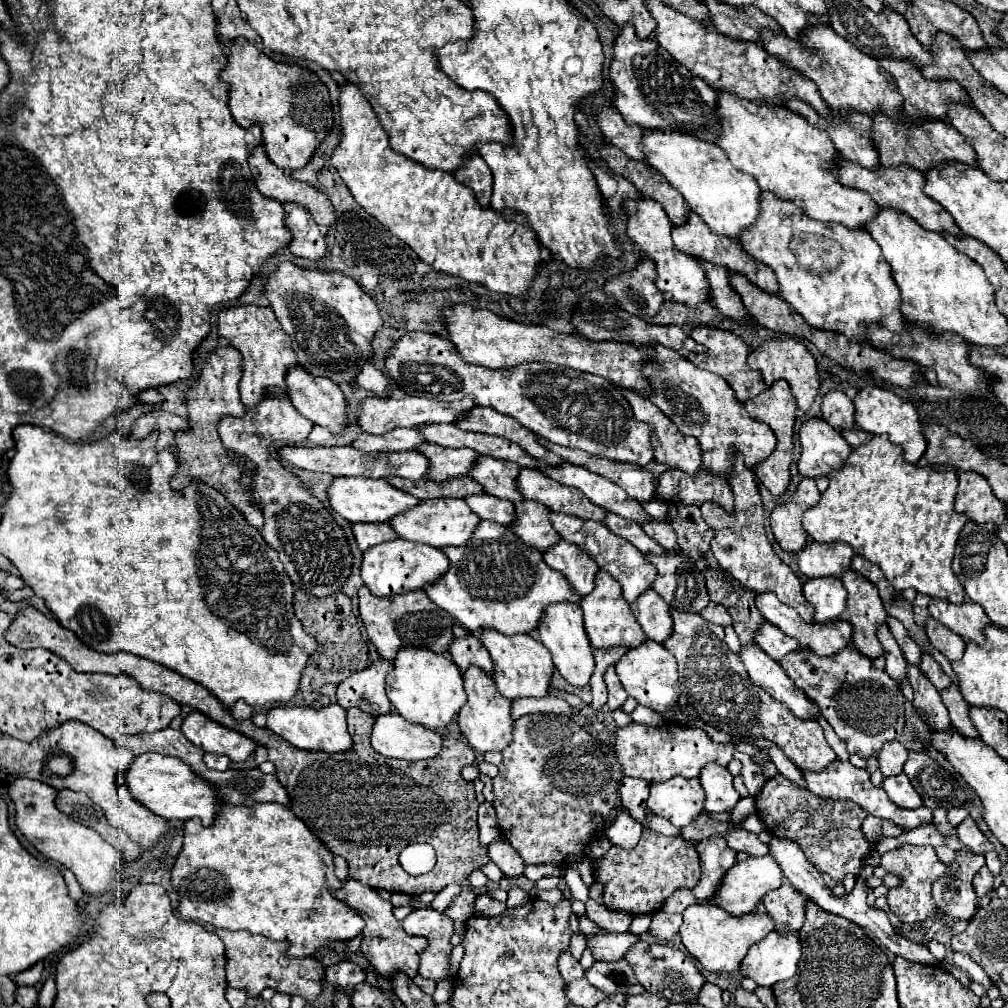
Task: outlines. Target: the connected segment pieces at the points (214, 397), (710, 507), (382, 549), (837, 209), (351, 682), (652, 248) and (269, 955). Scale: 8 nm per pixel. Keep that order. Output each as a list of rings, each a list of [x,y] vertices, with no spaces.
[[[220,341],[220,345],[214,351],[206,353],[200,377],[186,391],[184,403],[186,403],[186,409],[188,409],[188,425],[190,427],[180,429],[176,433],[174,447],[176,447],[178,469],[176,469],[170,485],[174,489],[182,489],[194,479],[202,481],[202,483],[208,483],[208,485],[216,487],[220,493],[224,493],[224,497],[242,511],[242,515],[248,519],[248,523],[258,529],[258,527],[264,525],[262,509],[258,509],[254,505],[254,499],[252,499],[252,493],[250,493],[248,485],[242,485],[242,481],[240,481],[242,469],[236,467],[228,459],[228,451],[222,447],[222,441],[220,441],[218,431],[216,431],[218,421],[224,415],[234,415],[234,417],[244,415],[244,405],[242,405],[240,393],[238,393],[238,381],[240,381],[240,369],[242,369],[240,365],[242,365],[240,351],[234,349],[232,345],[228,345],[226,341]]]
[[[744,457],[736,459],[732,475],[728,477],[728,483],[730,483],[732,493],[734,493],[734,509],[732,509],[732,513],[724,511],[714,501],[700,505],[704,521],[716,531],[716,537],[710,543],[714,557],[718,559],[718,563],[720,563],[720,567],[724,571],[728,571],[736,581],[740,581],[740,585],[752,589],[754,593],[774,591],[780,601],[784,601],[786,605],[794,607],[804,621],[812,623],[812,613],[814,611],[812,611],[812,605],[802,595],[802,583],[800,583],[798,575],[786,563],[782,563],[778,559],[778,555],[774,553],[774,549],[772,549],[772,545],[770,545],[770,541],[766,537],[758,483],[756,483],[754,473],[748,471],[748,467],[744,465]]]
[[[394,539],[388,543],[380,543],[362,553],[360,575],[364,585],[376,597],[390,597],[396,593],[408,593],[422,589],[426,583],[436,581],[448,571],[448,557],[440,549],[432,549],[430,545],[420,545],[414,541]]]
[[[724,89],[718,91],[716,107],[720,113],[716,145],[724,149],[734,167],[750,173],[760,189],[772,191],[780,199],[792,199],[810,219],[840,223],[850,229],[862,229],[864,223],[878,213],[878,205],[868,193],[840,185],[836,177],[822,167],[836,163],[836,147],[828,133],[810,125],[804,115],[788,107],[776,109],[776,105],[768,105],[766,101],[742,101]]]
[[[378,659],[366,669],[350,675],[338,685],[338,705],[344,709],[358,707],[370,715],[384,715],[390,711],[386,697],[386,675],[392,671],[392,661]]]
[[[642,197],[642,199],[626,199],[622,203],[622,211],[624,211],[624,215],[628,215],[628,219],[626,219],[628,237],[640,247],[640,251],[646,257],[650,257],[656,263],[656,287],[664,295],[672,297],[674,301],[688,303],[690,307],[706,301],[708,299],[708,293],[706,293],[708,281],[706,281],[704,269],[700,267],[700,263],[696,259],[674,249],[672,237],[670,237],[672,223],[670,223],[668,215],[664,213],[664,209],[656,201]]]
[[[218,929],[218,937],[226,945],[226,981],[230,987],[244,987],[248,997],[258,997],[266,987],[286,995],[300,995],[306,1001],[314,1001],[320,995],[324,965],[318,957],[288,957],[290,945],[286,941],[272,941],[244,931]]]

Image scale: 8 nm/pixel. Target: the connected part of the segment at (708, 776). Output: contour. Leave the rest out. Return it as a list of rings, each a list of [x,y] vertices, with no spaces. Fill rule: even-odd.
[[[716,763],[706,765],[700,771],[698,779],[700,779],[700,785],[706,793],[704,811],[722,813],[722,811],[732,809],[740,801],[740,795],[732,787],[732,775],[726,767],[720,767]]]

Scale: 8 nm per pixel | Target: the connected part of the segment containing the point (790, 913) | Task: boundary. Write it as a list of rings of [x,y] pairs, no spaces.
[[[784,883],[780,889],[774,889],[772,893],[764,895],[764,901],[760,901],[768,913],[768,917],[774,921],[776,933],[796,933],[802,927],[804,921],[804,905],[806,899],[800,895],[800,891],[792,889],[792,885]]]

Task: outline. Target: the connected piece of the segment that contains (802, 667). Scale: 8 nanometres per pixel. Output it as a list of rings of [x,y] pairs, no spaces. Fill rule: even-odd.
[[[848,647],[836,657],[816,657],[812,649],[796,649],[784,661],[778,661],[796,689],[818,705],[820,713],[832,725],[848,753],[860,757],[878,757],[884,743],[898,739],[904,727],[904,695],[900,685],[882,669],[876,669],[868,657]]]

